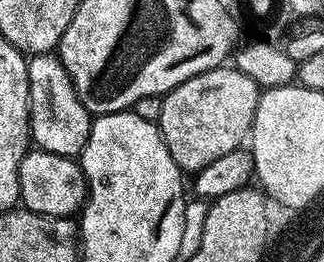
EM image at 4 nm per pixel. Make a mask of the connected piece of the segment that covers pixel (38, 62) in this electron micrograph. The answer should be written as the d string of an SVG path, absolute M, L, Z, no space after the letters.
M38 53L28 58L29 70L29 132L34 146L48 153L63 155L64 157L76 158L81 150L85 148L86 140L89 137L91 114L85 110L77 92L73 90L73 83L69 73L62 67L60 58L53 53Z

